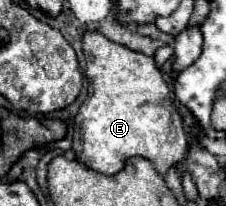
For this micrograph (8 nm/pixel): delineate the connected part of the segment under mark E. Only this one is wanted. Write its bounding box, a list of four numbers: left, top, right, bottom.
[74,33,188,175]

